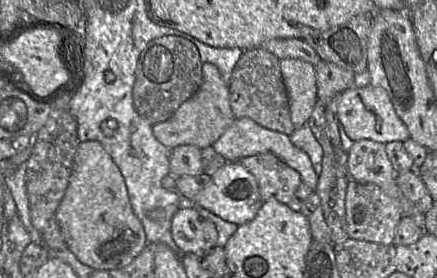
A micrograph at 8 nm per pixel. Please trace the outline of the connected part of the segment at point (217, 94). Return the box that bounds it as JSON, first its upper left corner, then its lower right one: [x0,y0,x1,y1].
[152,63,233,149]

